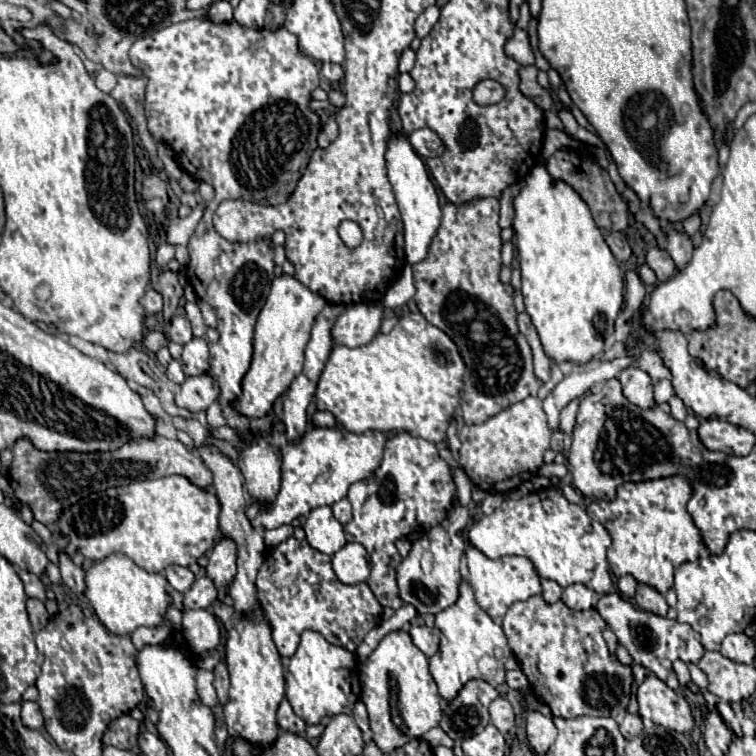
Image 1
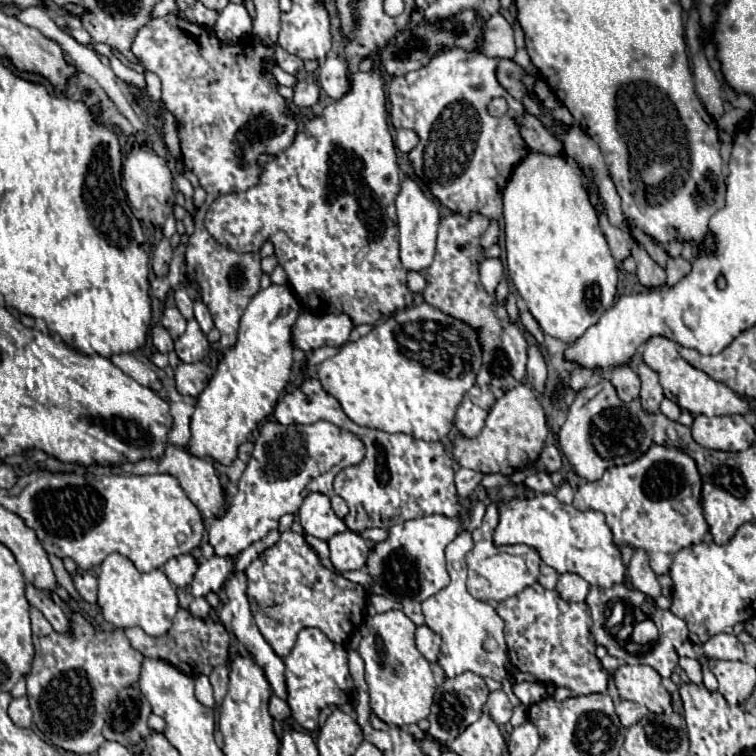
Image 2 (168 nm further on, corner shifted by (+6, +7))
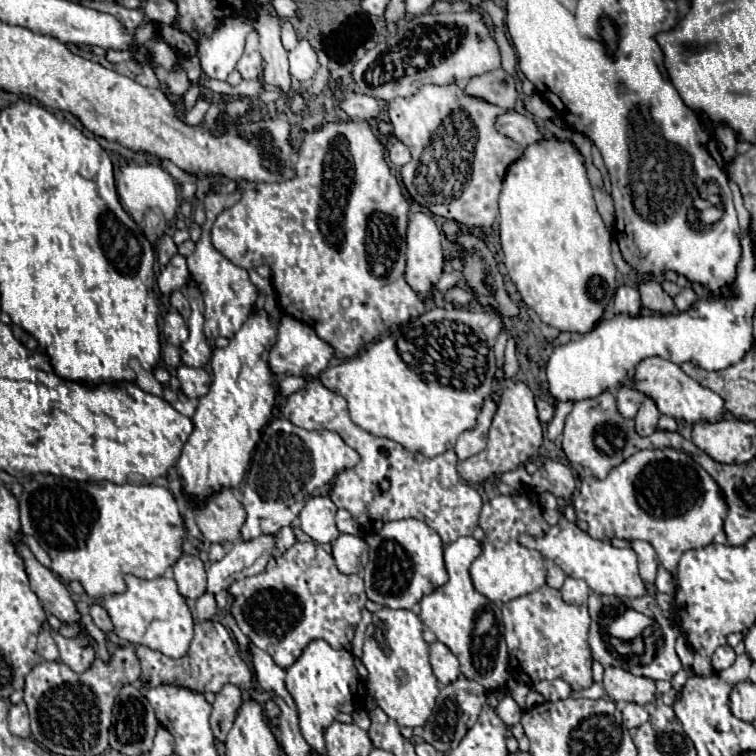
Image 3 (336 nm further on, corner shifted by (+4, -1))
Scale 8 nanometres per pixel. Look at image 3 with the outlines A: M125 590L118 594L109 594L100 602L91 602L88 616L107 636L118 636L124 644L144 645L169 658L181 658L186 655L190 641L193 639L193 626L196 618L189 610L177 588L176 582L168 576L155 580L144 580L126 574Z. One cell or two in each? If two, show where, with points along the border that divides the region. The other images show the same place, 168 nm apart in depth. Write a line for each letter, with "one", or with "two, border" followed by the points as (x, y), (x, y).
A: two, border (100, 602), (111, 622), (112, 634)

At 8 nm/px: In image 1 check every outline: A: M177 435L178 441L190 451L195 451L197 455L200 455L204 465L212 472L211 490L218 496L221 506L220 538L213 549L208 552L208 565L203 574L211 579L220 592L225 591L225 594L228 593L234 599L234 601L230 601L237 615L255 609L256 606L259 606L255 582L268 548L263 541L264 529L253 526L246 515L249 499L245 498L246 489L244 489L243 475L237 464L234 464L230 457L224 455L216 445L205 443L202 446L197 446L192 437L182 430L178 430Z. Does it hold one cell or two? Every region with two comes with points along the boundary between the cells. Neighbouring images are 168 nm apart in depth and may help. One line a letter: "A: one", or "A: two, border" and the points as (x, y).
A: two, border (220, 537), (229, 538), (234, 543), (236, 550), (236, 571), (225, 591)

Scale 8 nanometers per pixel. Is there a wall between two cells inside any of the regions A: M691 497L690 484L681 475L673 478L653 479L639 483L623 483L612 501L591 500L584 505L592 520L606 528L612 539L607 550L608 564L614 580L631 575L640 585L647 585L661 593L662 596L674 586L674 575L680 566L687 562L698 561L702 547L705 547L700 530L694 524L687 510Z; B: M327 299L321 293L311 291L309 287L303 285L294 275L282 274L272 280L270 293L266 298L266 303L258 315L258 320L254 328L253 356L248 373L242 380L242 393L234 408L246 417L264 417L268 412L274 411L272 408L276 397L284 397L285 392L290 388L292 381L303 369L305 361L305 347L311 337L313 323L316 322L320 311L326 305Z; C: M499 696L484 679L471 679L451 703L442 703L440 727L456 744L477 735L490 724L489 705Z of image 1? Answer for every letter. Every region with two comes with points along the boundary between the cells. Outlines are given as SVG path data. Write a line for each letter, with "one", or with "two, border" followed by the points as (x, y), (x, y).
A: one
B: one
C: one

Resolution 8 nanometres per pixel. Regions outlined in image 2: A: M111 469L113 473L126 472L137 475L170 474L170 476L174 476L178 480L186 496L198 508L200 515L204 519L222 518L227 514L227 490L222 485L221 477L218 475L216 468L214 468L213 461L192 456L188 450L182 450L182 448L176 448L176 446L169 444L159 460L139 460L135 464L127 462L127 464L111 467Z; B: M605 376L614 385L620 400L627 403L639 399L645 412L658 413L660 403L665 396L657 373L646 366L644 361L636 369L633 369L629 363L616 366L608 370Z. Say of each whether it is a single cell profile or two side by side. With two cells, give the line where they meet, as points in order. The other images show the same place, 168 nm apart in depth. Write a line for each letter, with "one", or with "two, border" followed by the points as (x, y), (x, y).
A: one
B: two, border (635, 369), (634, 371), (640, 380), (639, 398)

